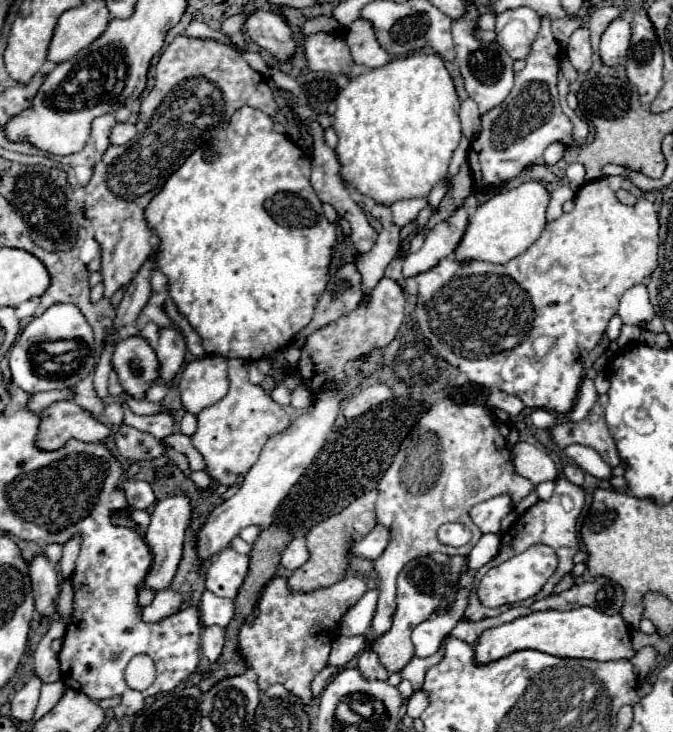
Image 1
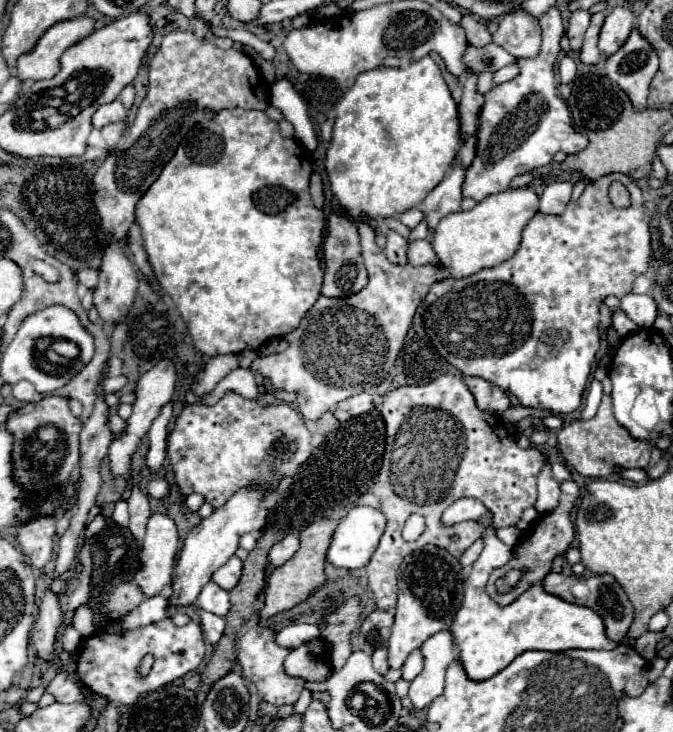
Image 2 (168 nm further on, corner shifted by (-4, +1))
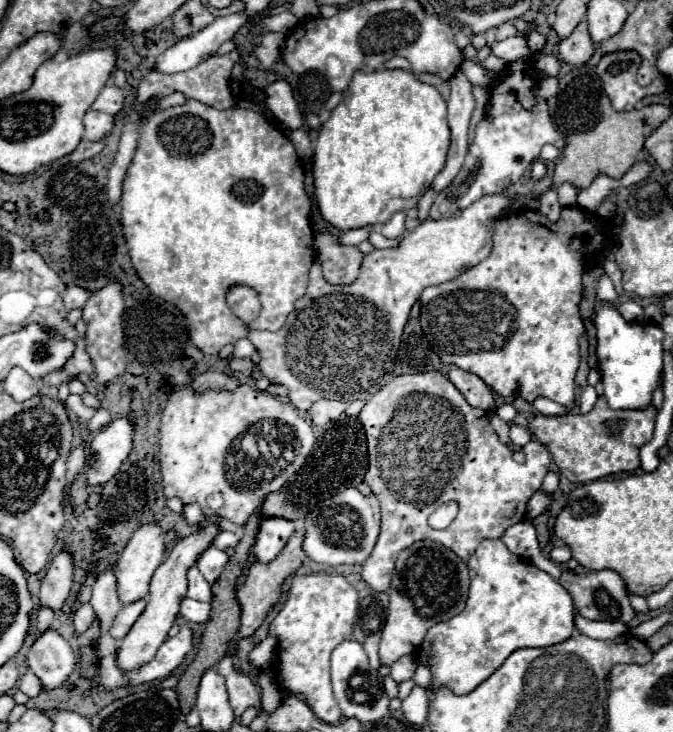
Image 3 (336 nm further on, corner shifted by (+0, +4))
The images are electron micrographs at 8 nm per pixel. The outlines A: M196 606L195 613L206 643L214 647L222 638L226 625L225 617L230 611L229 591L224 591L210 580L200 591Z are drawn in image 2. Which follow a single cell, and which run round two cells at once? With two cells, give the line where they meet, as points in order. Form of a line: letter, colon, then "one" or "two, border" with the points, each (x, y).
A: two, border (197, 606), (210, 610), (224, 618)

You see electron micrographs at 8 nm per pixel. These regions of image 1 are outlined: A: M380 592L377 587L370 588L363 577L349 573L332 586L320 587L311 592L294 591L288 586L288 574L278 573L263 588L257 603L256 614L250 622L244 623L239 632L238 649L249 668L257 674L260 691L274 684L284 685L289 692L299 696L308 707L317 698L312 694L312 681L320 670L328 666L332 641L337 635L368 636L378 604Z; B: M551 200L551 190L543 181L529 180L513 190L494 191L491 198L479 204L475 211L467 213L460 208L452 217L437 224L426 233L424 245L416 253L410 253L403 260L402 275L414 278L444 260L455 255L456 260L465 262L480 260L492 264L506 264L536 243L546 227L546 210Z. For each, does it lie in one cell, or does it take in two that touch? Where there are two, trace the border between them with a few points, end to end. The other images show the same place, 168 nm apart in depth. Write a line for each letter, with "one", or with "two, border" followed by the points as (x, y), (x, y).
A: two, border (369, 587), (337, 622), (336, 631), (338, 633)
B: two, border (470, 213), (465, 233), (455, 249), (455, 254)

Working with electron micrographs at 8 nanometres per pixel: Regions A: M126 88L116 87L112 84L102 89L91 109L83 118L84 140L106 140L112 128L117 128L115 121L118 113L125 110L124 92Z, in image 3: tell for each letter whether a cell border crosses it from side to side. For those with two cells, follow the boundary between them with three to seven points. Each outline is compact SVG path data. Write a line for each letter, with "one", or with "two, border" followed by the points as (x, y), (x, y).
A: two, border (91, 109), (104, 111), (115, 117)

